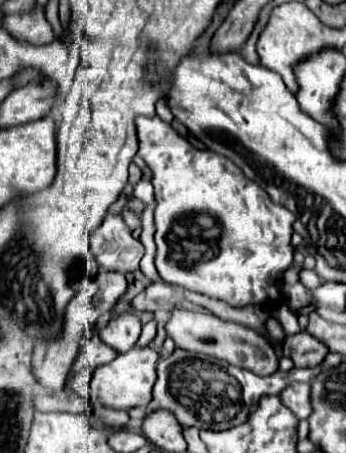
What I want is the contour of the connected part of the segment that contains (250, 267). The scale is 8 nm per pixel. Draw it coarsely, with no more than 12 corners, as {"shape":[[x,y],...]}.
{"shape":[[137,117],[155,267],[233,307],[283,303],[293,213],[233,161]]}

